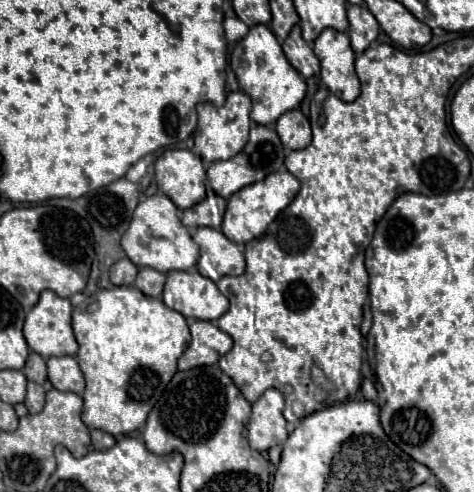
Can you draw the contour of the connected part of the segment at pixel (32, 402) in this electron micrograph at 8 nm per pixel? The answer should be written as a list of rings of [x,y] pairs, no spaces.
[[[32,381],[28,383],[28,393],[26,393],[24,405],[28,407],[28,411],[30,411],[32,415],[36,415],[36,413],[42,411],[42,407],[44,407],[44,395],[46,395],[46,391],[44,391],[42,385],[32,383]]]

